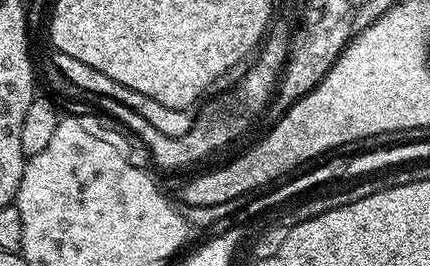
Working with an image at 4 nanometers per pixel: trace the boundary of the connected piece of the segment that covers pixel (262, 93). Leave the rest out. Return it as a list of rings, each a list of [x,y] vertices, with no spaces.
[[[265,36],[245,79],[229,90],[222,90],[201,112],[198,110],[191,125],[191,133],[187,133],[183,137],[167,137],[167,133],[159,133],[159,129],[151,126],[144,117],[139,117],[139,113],[127,109],[127,105],[119,105],[119,101],[111,101],[111,97],[97,97],[95,93],[86,93],[83,89],[79,89],[79,85],[71,85],[71,81],[67,81],[67,77],[62,75],[54,74],[52,76],[53,79],[49,83],[50,89],[48,88],[48,90],[58,100],[65,103],[88,102],[92,105],[95,104],[96,110],[101,110],[102,116],[109,116],[115,121],[121,122],[130,136],[137,136],[143,141],[143,144],[147,145],[152,162],[156,166],[166,167],[167,170],[173,171],[176,167],[189,167],[192,163],[207,158],[212,151],[227,146],[240,131],[248,129],[249,122],[264,107],[266,110],[270,106],[281,73],[285,70],[285,61],[289,58],[289,47],[292,44],[293,38],[270,39]]]

